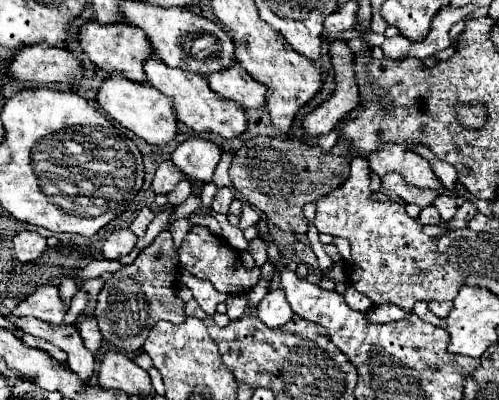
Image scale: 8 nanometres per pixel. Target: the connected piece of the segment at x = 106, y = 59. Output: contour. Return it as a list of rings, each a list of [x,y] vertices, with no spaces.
[[[86,21],[78,31],[78,41],[80,41],[82,51],[88,55],[88,59],[94,65],[98,65],[100,69],[104,69],[106,73],[122,75],[130,81],[146,83],[146,73],[142,69],[142,61],[152,55],[152,49],[150,49],[150,41],[148,41],[148,37],[144,35],[142,29],[138,29],[134,25],[128,25],[124,21],[110,23],[110,25],[100,25],[96,21]]]

